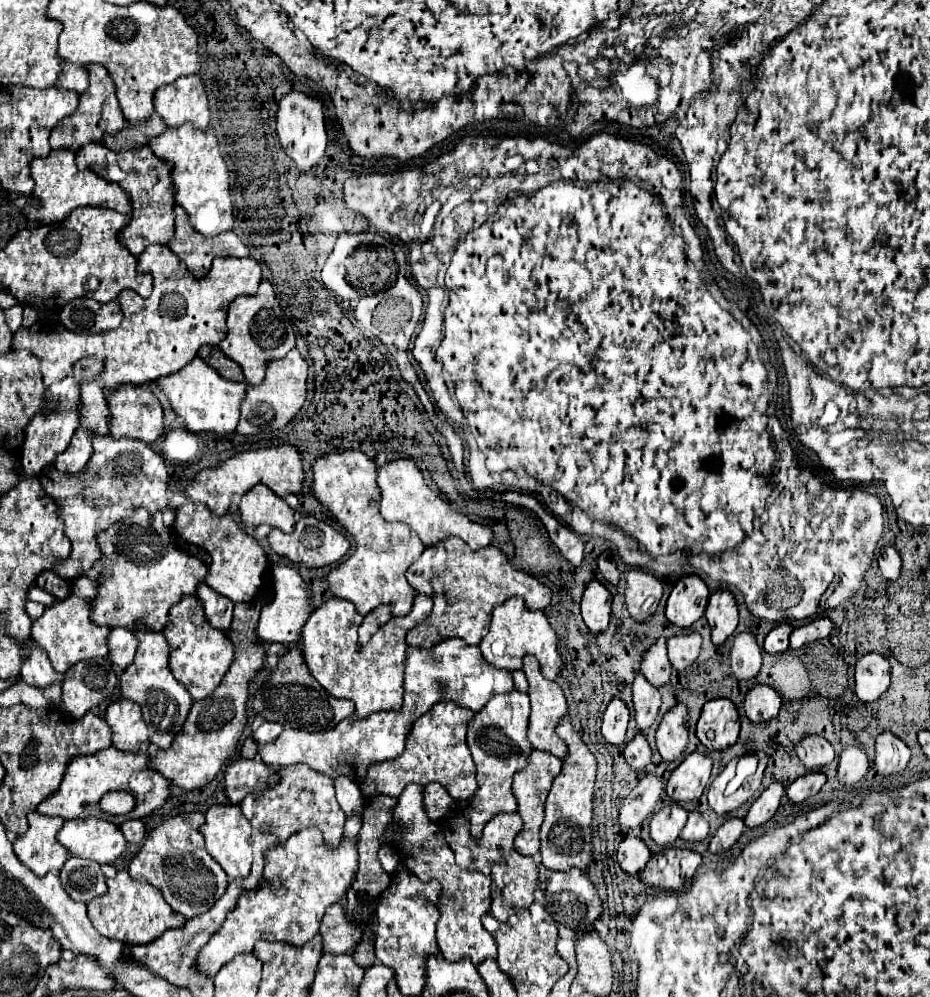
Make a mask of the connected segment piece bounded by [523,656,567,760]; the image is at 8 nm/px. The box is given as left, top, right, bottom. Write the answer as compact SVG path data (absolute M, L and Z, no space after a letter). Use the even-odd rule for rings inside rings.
M525 656L525 664L523 664L523 672L529 680L529 698L531 698L531 718L529 718L529 742L533 744L533 748L543 750L543 752L551 752L553 756L557 756L559 760L565 760L567 756L567 746L563 744L563 740L555 734L557 724L563 720L563 716L567 714L567 700L563 696L563 690L559 688L559 684L549 682L543 678L541 670L539 670L539 662L535 660L535 656Z

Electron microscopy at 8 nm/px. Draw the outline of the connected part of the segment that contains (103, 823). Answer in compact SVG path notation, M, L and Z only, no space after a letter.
M99 818L65 820L57 840L71 852L99 864L111 864L127 846L117 824Z

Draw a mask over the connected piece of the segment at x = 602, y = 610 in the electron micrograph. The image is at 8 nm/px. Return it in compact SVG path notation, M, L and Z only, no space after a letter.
M591 580L587 584L581 600L581 616L593 634L599 634L609 626L611 600L611 592L601 582Z

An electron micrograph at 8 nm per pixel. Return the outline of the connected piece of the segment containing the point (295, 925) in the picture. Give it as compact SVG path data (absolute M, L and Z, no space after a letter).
M317 828L301 830L287 842L279 844L279 848L271 848L271 852L267 852L267 864L259 888L239 896L235 912L229 912L219 932L211 936L209 944L199 954L199 972L213 976L237 954L253 952L257 940L287 942L293 946L309 942L319 932L325 908L339 902L347 886L353 882L357 858L357 842L349 840L343 840L335 852L327 852Z

